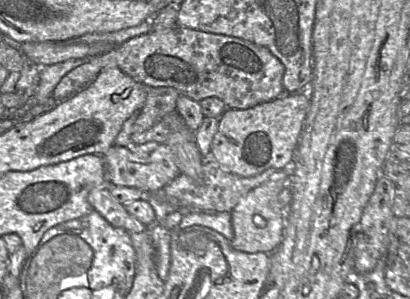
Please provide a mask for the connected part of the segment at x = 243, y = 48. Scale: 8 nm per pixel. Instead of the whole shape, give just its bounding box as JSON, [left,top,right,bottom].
[17,26,285,123]

